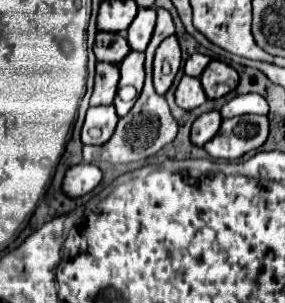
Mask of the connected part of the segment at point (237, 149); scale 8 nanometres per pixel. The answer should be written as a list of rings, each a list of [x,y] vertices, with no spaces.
[[[235,116],[221,122],[219,132],[203,146],[211,158],[239,160],[251,150],[263,146],[269,134],[267,116]]]

